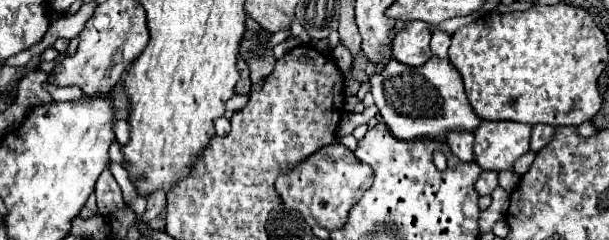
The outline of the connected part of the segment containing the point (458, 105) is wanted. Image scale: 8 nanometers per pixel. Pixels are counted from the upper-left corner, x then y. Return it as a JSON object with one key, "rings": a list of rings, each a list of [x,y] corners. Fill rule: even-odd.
{"rings":[[[431,57],[421,67],[407,67],[393,59],[381,73],[375,73],[369,83],[375,105],[379,107],[379,113],[389,131],[397,139],[441,139],[447,129],[473,131],[481,123],[481,119],[475,117],[473,109],[469,109],[461,75],[449,59]]]}

